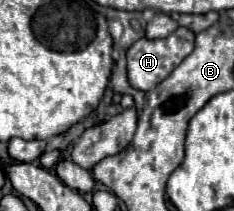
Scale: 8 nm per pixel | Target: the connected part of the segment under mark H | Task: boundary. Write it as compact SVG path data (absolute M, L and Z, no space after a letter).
M177 28L169 38L161 40L147 40L141 38L137 40L129 50L127 50L127 78L129 84L135 90L149 92L153 90L159 82L163 82L173 68L177 68L185 56L189 56L195 48L195 34L189 28Z

